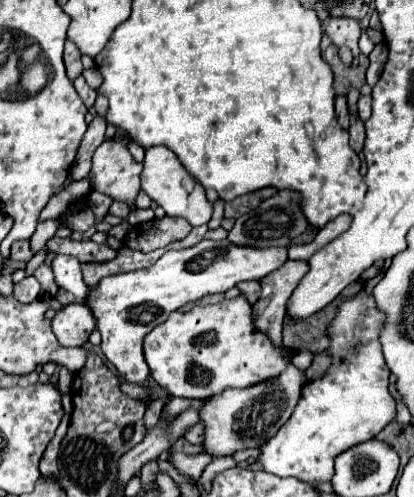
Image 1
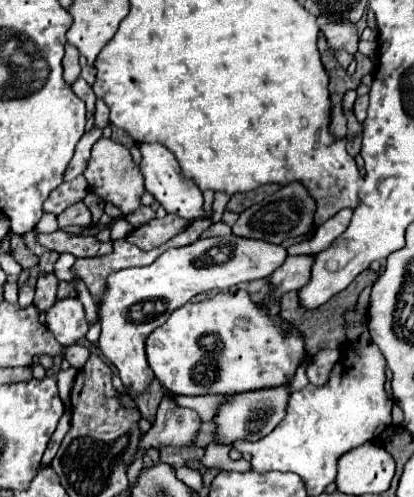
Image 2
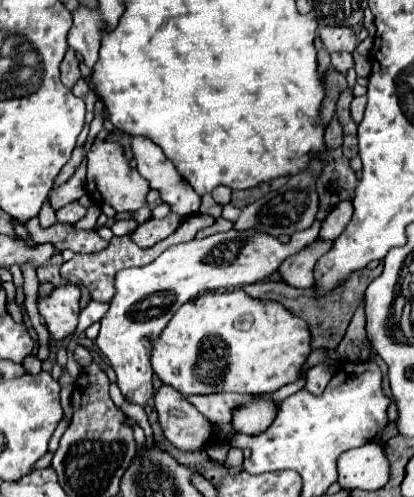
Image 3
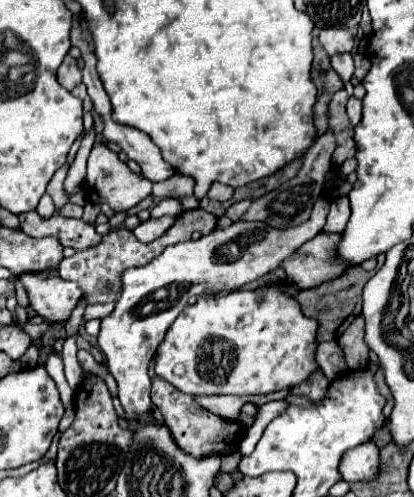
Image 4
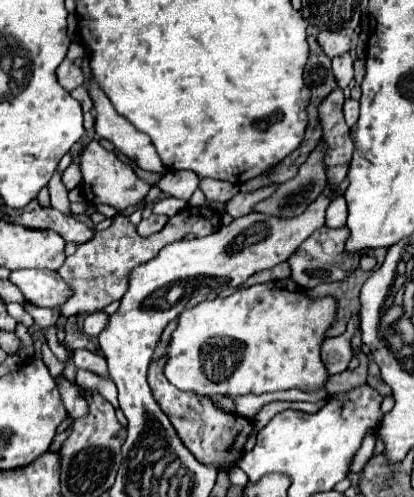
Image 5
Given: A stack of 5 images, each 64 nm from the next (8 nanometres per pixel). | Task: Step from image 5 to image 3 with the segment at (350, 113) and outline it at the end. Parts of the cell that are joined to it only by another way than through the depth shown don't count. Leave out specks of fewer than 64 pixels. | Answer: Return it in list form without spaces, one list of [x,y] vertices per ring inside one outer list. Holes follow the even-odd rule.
[[[362,96],[362,98],[354,98],[354,100],[352,100],[350,112],[352,112],[352,120],[354,120],[356,124],[360,124],[362,116],[364,116],[364,108],[366,108],[366,96]]]

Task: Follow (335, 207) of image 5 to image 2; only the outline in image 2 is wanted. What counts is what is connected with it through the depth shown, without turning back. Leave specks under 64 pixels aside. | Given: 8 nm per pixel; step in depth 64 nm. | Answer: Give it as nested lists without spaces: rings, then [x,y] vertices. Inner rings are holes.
[[[350,208],[340,210],[336,216],[332,216],[322,226],[316,228],[316,234],[312,236],[312,240],[302,242],[302,244],[292,244],[288,248],[288,254],[290,256],[298,256],[298,254],[318,254],[320,250],[326,248],[326,244],[330,244],[332,240],[336,240],[348,228],[350,218],[352,218],[352,210]]]

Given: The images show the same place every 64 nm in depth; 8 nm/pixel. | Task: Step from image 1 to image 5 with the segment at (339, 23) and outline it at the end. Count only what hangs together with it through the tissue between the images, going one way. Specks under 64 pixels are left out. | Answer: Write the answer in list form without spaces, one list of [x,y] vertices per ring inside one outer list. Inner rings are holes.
[[[324,30],[324,32],[318,34],[318,44],[322,46],[322,50],[330,58],[340,56],[344,52],[350,52],[350,48],[352,48],[352,40],[348,36],[344,36],[340,32],[328,32],[328,30]]]

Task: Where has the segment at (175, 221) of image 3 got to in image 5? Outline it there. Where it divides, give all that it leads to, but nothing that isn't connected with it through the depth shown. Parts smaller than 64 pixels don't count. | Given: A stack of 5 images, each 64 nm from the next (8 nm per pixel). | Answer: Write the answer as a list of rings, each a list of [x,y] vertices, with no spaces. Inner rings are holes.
[[[150,216],[150,218],[146,218],[146,220],[142,220],[138,226],[136,226],[136,230],[138,230],[138,234],[140,236],[152,236],[152,234],[156,234],[156,232],[160,232],[160,228],[164,228],[164,224],[168,222],[168,216]]]

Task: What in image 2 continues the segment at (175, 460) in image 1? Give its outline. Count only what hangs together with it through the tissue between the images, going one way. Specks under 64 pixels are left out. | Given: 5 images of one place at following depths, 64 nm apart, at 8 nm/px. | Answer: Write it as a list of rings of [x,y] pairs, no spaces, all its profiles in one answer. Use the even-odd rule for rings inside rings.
[[[210,444],[206,446],[206,452],[202,456],[202,460],[198,462],[200,466],[206,466],[206,468],[212,468],[212,466],[220,466],[222,470],[226,471],[236,471],[236,472],[246,472],[250,470],[250,462],[240,458],[238,462],[230,460],[228,456],[230,448],[228,446],[222,446],[222,444]]]

